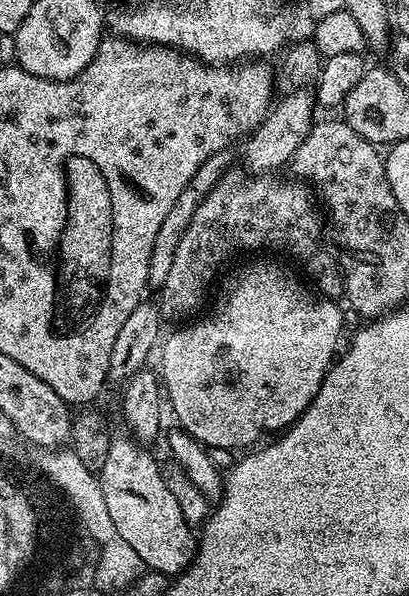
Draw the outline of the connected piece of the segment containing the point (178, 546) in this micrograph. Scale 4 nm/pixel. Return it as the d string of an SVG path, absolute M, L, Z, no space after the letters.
M114 436L99 472L101 490L115 529L134 548L142 564L175 577L196 558L197 537L183 517L172 486L163 479L156 461L145 449L148 448L130 436Z

